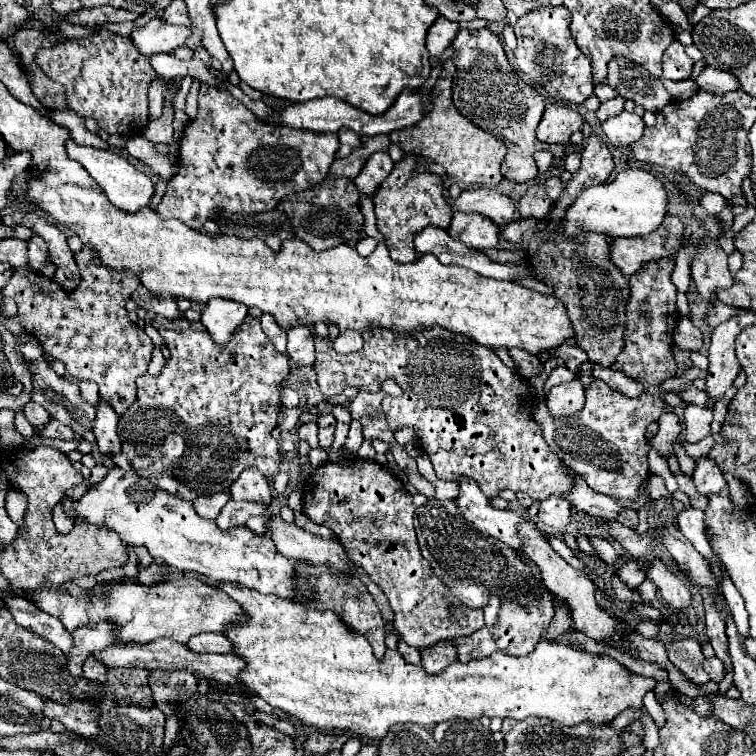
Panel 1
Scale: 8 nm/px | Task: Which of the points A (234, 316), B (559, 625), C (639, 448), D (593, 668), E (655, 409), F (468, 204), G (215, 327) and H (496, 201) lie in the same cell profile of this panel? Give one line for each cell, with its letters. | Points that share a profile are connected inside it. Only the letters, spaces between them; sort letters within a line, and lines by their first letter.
A G
B
C E
D
F H

